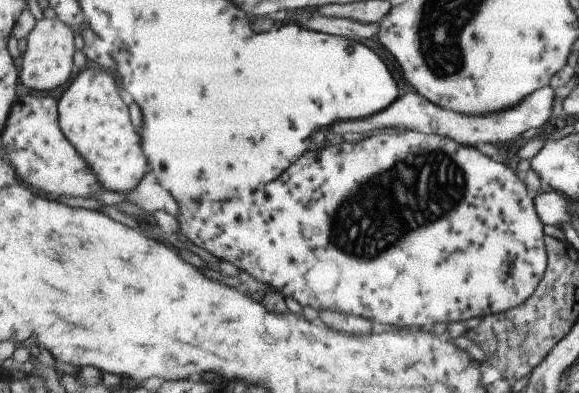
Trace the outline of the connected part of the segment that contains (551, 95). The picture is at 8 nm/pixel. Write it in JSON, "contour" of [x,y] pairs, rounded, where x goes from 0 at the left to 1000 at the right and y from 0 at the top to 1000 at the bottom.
{"contour":[[[948,219],[933,224],[927,234],[914,242],[903,262],[877,282],[851,293],[798,293],[751,265],[715,229],[686,252],[675,270],[649,293],[620,308],[589,308],[579,316],[575,328],[587,341],[596,341],[596,336],[634,341],[634,336],[644,336],[655,326],[689,326],[699,333],[724,333],[739,344],[765,344],[808,374],[820,374],[827,361],[869,372],[869,361],[883,361],[883,356],[895,356],[898,346],[929,341],[933,331],[943,331],[945,310],[955,295],[955,260],[959,260],[959,226]]]}

